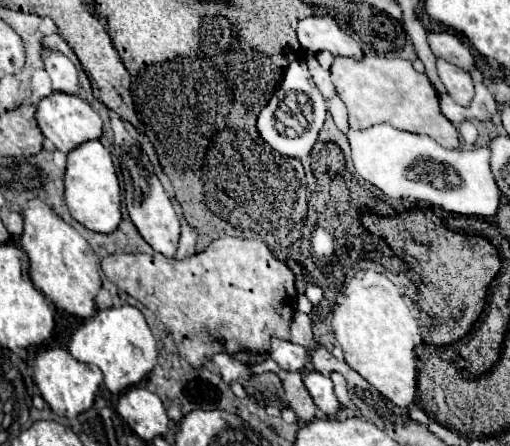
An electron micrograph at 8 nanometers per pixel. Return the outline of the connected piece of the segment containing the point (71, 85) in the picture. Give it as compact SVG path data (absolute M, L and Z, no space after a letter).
M41 46L39 54L41 54L41 60L45 64L47 74L53 80L53 90L79 94L77 70L75 70L73 62L61 50L53 50L53 48L47 48L47 46Z

